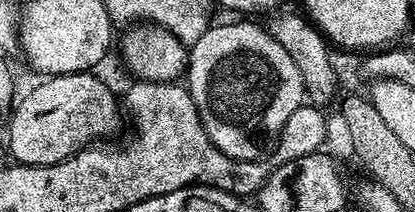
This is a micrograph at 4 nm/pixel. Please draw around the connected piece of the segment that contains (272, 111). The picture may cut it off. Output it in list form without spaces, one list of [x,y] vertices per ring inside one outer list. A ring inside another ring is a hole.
[[[255,22],[216,23],[208,27],[201,38],[190,45],[185,73],[185,83],[197,106],[205,134],[209,134],[213,146],[217,146],[221,154],[234,160],[264,159],[285,122],[289,122],[293,110],[305,103],[303,75],[297,62],[289,58],[289,50],[272,38],[266,27],[259,25],[258,28],[251,23]]]

